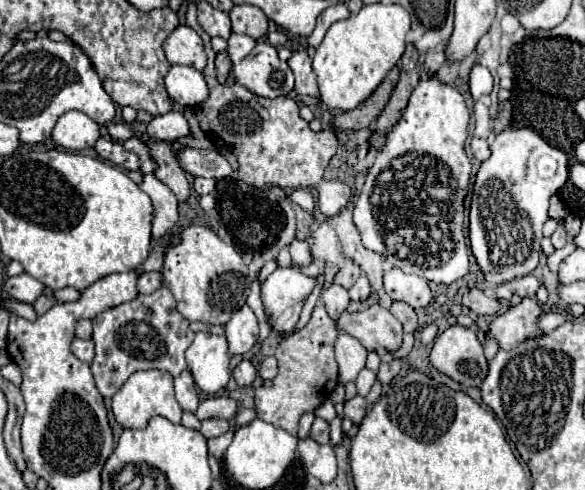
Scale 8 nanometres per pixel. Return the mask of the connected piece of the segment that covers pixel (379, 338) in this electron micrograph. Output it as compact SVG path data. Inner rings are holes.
M380 305L358 313L342 311L336 325L338 331L356 337L368 351L376 351L378 347L396 351L402 343L402 323Z

